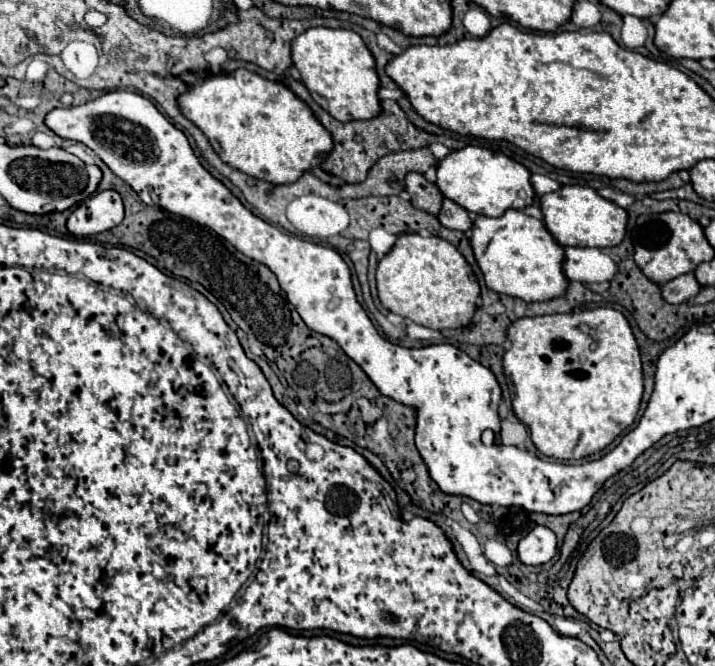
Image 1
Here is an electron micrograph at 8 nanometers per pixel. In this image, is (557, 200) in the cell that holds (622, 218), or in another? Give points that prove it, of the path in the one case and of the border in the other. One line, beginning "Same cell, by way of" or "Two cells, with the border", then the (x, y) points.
Same cell, by way of (621, 219), (594, 224)

